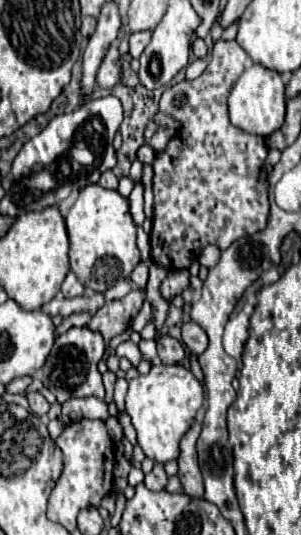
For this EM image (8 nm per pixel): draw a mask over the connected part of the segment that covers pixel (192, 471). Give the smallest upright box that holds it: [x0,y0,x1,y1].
[178,423,204,499]

